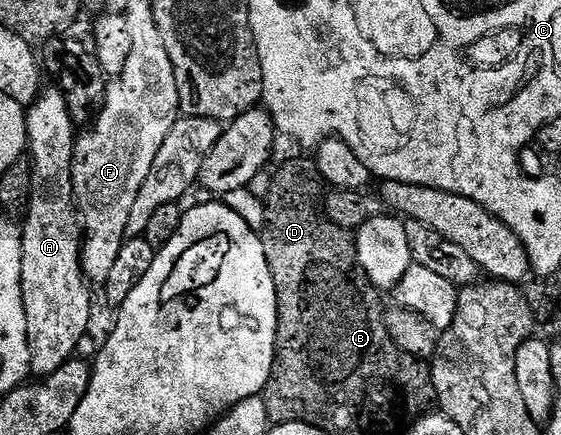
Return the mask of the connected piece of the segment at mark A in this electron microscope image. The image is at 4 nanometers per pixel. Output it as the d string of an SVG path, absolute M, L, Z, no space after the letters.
M54 85L48 88L26 112L31 200L21 223L21 293L27 322L30 374L37 375L35 377L57 373L72 362L79 344L88 338L87 326L91 323L92 288L83 276L81 220L71 180L71 167L76 161L77 128L59 88Z

